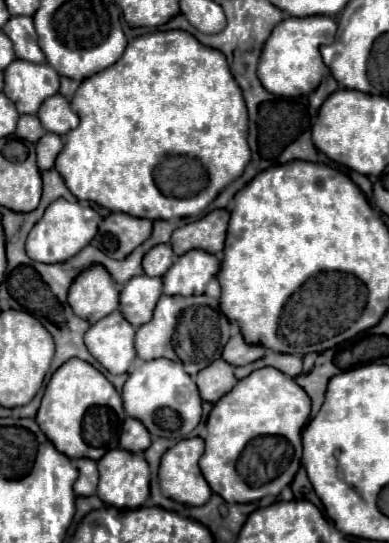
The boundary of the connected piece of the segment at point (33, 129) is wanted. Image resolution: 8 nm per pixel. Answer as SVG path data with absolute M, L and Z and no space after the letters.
M21 116L19 124L17 124L17 136L21 140L29 140L29 142L37 142L41 138L41 134L45 134L41 122L37 116Z

